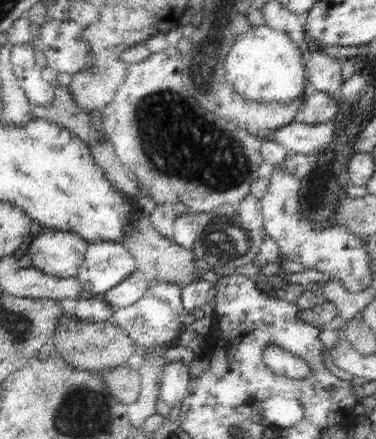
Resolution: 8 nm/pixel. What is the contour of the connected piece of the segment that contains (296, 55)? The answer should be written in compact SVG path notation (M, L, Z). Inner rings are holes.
M267 25L242 32L224 59L225 78L246 101L289 103L304 93L308 82L306 55L290 36Z

